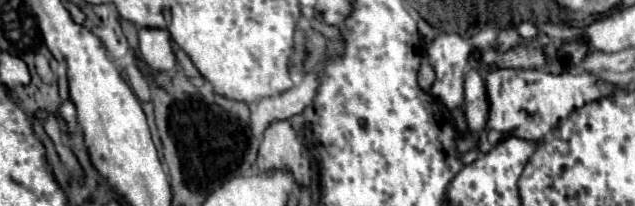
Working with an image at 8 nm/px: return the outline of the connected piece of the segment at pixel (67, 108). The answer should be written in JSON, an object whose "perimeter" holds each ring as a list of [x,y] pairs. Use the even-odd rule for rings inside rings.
{"perimeter":[[[65,101],[59,107],[59,115],[69,123],[69,131],[73,131],[75,129],[75,105],[71,101]]]}

